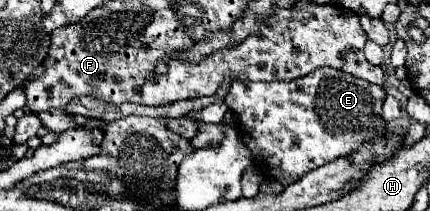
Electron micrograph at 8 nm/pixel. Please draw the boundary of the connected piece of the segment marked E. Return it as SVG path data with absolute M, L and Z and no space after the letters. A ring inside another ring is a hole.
M318 68L308 76L302 76L292 82L232 82L230 92L226 94L226 106L238 118L238 134L244 144L252 150L252 160L256 168L272 180L278 180L282 186L298 182L310 170L334 162L338 158L348 158L358 152L366 142L386 136L386 120L382 118L382 102L386 92L382 86L354 78L342 70Z

